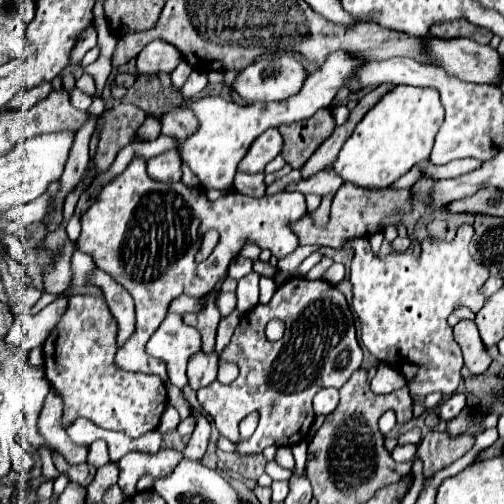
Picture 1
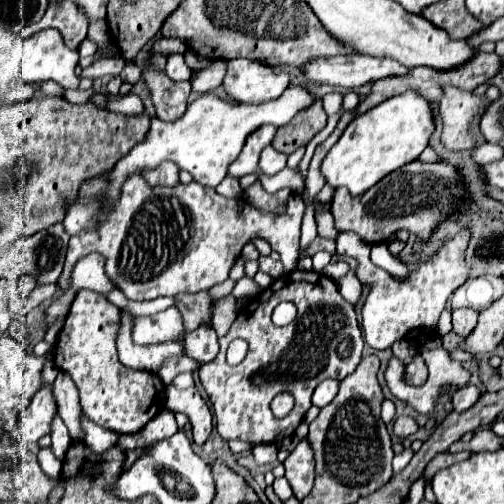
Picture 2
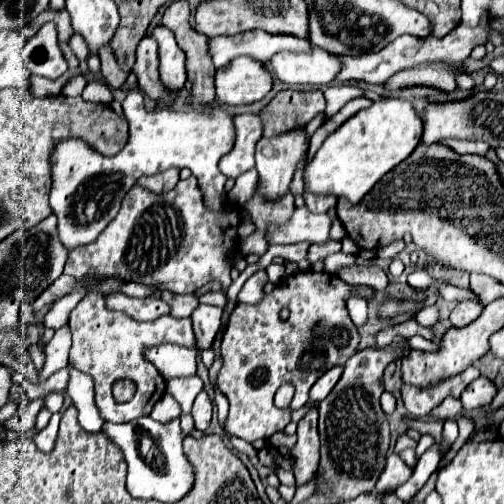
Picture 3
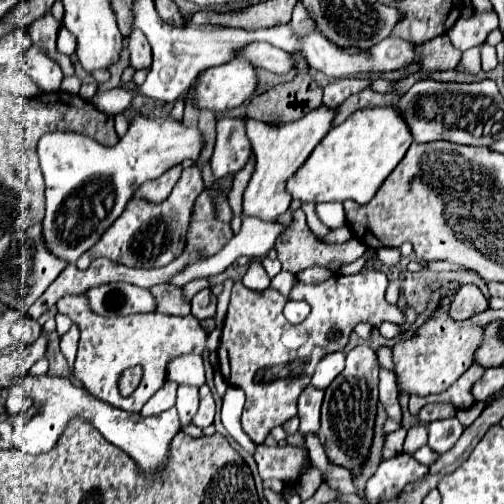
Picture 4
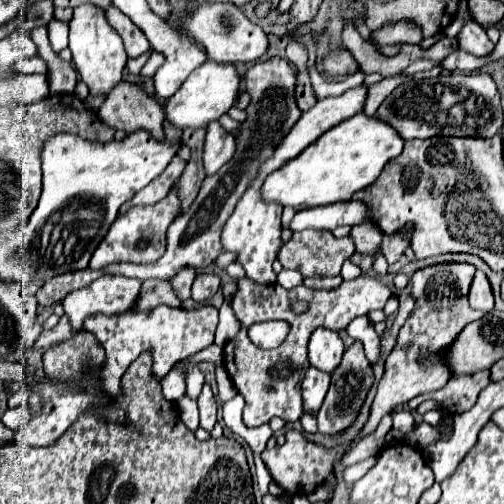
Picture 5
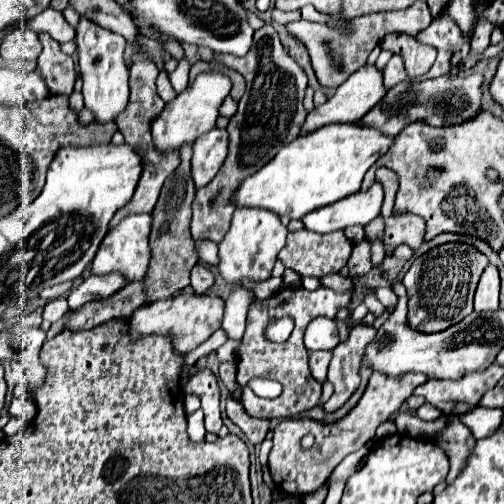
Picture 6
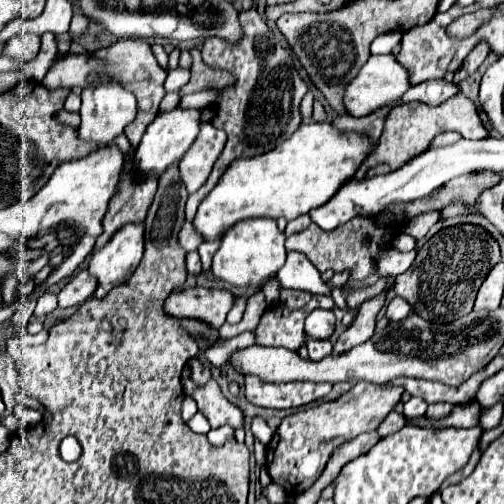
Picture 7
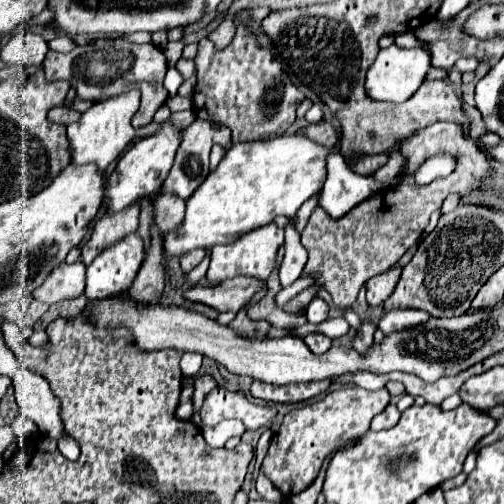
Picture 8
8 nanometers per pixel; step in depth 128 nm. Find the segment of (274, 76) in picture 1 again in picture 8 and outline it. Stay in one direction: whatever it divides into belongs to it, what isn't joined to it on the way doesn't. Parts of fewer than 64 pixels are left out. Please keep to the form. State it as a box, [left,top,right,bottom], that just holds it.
[104,120,182,212]

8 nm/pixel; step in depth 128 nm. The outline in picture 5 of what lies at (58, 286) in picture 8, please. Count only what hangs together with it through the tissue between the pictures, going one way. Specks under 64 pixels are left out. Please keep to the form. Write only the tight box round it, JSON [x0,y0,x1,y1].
[62,276,142,332]

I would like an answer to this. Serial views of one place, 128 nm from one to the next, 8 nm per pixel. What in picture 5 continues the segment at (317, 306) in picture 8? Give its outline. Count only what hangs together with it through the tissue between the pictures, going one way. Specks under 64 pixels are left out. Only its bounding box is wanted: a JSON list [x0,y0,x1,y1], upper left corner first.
[308,328,344,374]

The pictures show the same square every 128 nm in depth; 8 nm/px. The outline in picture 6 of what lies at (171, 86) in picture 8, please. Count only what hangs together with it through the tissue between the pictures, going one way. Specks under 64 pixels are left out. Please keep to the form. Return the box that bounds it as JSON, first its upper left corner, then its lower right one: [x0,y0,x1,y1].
[168,58,190,94]

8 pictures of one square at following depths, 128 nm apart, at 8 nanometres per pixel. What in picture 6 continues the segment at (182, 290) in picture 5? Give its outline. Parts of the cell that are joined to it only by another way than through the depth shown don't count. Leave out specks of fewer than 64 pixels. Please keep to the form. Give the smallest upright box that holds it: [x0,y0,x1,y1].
[144,144,198,300]

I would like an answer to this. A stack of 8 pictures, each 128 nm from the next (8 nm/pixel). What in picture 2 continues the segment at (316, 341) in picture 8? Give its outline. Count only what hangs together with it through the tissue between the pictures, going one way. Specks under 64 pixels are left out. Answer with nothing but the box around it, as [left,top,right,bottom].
[284,440,314,502]

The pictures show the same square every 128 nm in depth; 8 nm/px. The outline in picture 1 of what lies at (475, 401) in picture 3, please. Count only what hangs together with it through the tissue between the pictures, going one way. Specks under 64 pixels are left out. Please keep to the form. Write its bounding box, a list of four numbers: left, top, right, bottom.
[438,394,466,422]

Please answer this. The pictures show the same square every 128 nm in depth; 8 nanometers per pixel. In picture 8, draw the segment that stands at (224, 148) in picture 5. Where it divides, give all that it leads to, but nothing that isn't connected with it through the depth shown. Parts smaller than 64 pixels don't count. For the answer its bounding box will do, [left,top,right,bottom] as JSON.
[164,120,230,200]

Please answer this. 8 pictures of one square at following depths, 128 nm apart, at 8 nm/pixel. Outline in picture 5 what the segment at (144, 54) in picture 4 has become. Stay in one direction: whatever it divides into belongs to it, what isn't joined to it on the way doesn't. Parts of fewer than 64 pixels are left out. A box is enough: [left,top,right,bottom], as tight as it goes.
[106,6,150,58]

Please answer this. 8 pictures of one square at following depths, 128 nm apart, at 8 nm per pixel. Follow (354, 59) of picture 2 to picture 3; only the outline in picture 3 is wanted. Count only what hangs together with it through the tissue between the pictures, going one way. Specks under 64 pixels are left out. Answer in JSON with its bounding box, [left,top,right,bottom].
[268,48,342,86]

